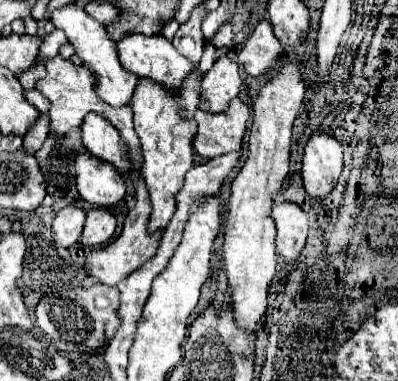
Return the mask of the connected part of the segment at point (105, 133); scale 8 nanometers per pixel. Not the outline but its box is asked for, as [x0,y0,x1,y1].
[80,114,130,172]

